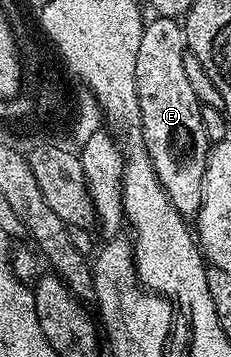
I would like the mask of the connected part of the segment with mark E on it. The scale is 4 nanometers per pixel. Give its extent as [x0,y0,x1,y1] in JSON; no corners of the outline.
[134,16,210,218]

